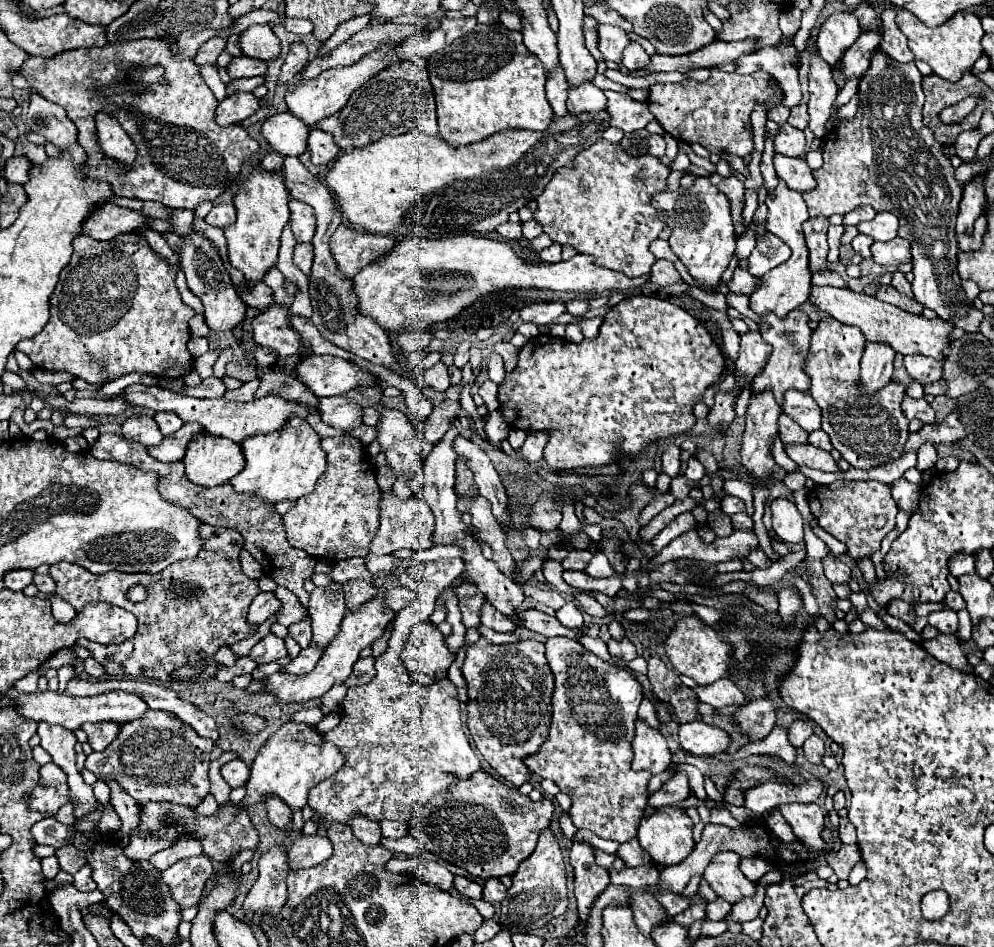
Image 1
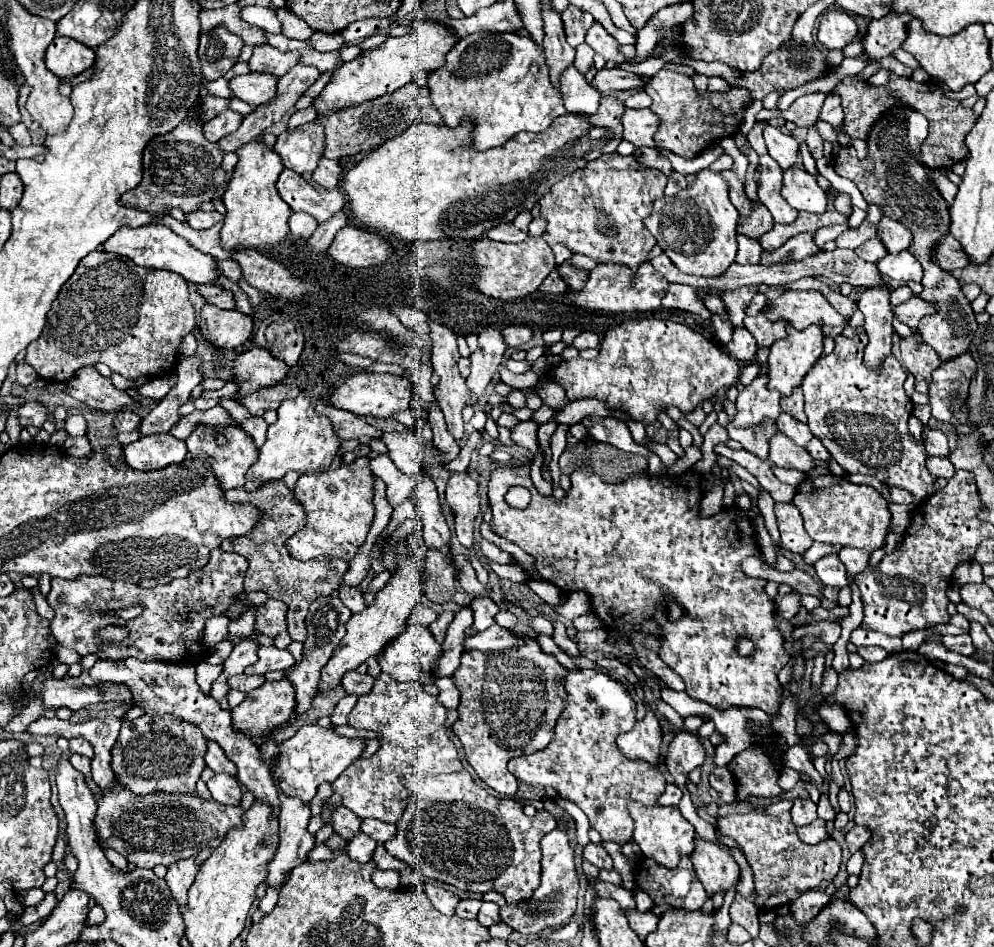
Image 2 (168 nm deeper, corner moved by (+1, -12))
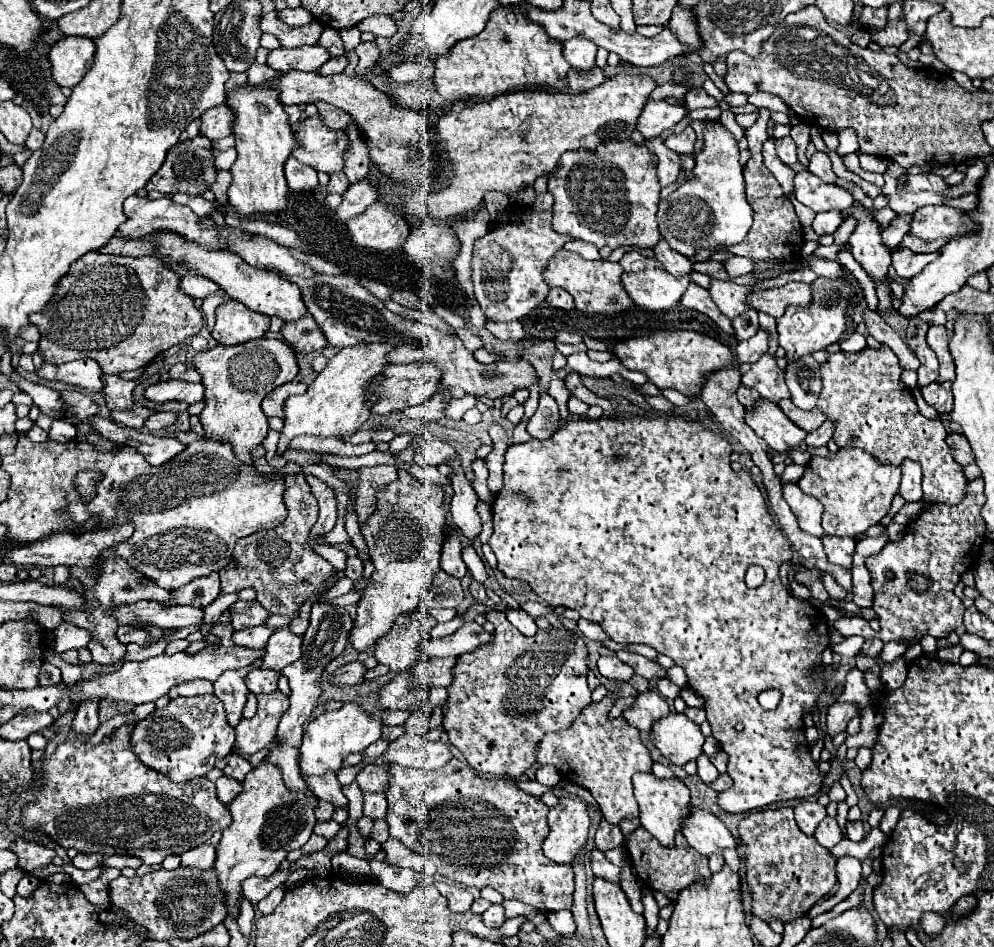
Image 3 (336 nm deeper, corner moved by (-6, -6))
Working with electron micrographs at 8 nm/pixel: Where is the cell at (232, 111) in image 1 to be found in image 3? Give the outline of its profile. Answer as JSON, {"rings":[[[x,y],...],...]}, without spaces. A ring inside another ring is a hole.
{"rings":[[[219,105],[201,115],[201,135],[207,135],[211,141],[223,139],[233,133],[233,109],[227,105]]]}

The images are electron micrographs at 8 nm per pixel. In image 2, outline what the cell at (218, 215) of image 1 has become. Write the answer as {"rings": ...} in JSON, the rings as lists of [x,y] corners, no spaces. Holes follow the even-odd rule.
{"rings":[[[198,209],[198,211],[192,211],[192,213],[186,213],[186,219],[188,219],[188,225],[192,229],[208,229],[208,227],[216,225],[222,219],[222,215],[218,215],[216,211],[204,213],[204,211]]]}

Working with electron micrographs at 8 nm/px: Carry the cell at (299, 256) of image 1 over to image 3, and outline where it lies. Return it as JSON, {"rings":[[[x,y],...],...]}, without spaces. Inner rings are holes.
{"rings":[[[363,179],[363,181],[351,185],[343,193],[343,201],[335,209],[335,215],[339,217],[339,221],[347,221],[351,217],[357,217],[361,211],[365,211],[375,201],[377,201],[377,189],[367,179]]]}

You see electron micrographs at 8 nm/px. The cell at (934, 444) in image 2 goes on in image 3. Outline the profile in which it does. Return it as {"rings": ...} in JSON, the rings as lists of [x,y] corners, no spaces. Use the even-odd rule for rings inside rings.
{"rings":[[[949,433],[949,435],[947,435],[947,445],[949,445],[949,449],[951,449],[953,459],[955,459],[959,465],[973,463],[973,455],[969,453],[969,441],[965,441],[965,437],[963,437],[961,433]]]}

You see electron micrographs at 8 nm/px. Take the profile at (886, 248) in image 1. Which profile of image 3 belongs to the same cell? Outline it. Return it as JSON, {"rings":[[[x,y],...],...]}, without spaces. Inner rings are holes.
{"rings":[[[899,247],[895,251],[891,251],[893,257],[893,269],[897,271],[899,277],[903,279],[911,279],[915,275],[919,275],[931,261],[937,259],[937,253],[915,253],[907,247]]]}

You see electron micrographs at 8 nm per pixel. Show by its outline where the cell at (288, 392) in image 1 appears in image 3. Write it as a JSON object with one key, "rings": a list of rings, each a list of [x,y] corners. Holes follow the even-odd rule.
{"rings":[[[289,381],[285,385],[279,385],[277,389],[273,389],[271,393],[267,393],[267,397],[263,399],[261,407],[263,407],[263,413],[267,417],[281,417],[283,419],[283,403],[289,395],[295,395],[295,393],[305,393],[307,385],[305,383],[297,383],[297,381]]]}

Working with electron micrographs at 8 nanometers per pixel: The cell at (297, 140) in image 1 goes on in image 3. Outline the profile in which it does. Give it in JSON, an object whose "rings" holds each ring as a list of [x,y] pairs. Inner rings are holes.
{"rings":[[[319,113],[307,117],[297,125],[295,141],[297,147],[293,149],[293,157],[297,161],[325,173],[343,169],[343,149],[347,143],[347,133],[325,127]]]}

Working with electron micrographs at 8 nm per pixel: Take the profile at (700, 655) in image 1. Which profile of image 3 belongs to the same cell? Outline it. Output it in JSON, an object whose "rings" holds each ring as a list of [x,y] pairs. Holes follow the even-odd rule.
{"rings":[[[623,413],[617,419],[571,419],[567,421],[551,439],[531,439],[521,445],[511,445],[505,453],[503,463],[503,489],[495,497],[491,511],[493,511],[493,535],[489,545],[499,561],[499,571],[503,571],[511,579],[521,579],[531,585],[531,589],[547,603],[547,605],[565,605],[575,609],[583,619],[599,623],[603,631],[615,643],[643,643],[653,647],[657,653],[669,655],[679,667],[685,669],[689,677],[689,687],[695,689],[699,695],[705,697],[705,711],[707,721],[711,723],[713,737],[721,743],[721,749],[727,751],[729,763],[727,773],[735,781],[731,789],[719,793],[719,807],[729,813],[745,813],[751,809],[761,809],[777,801],[789,799],[803,799],[815,795],[823,783],[819,775],[817,763],[809,755],[809,747],[805,741],[805,725],[803,725],[803,711],[813,711],[819,693],[823,691],[825,683],[823,677],[813,679],[809,677],[809,667],[821,659],[823,649],[827,647],[827,631],[829,625],[821,609],[815,609],[811,603],[795,599],[787,593],[783,581],[779,579],[779,565],[793,557],[789,549],[789,541],[781,535],[779,525],[773,521],[765,507],[765,499],[757,485],[753,483],[751,473],[739,471],[735,473],[729,465],[731,445],[715,435],[713,431],[703,429],[699,423],[693,423],[679,415],[659,415],[659,417],[639,417],[633,413]],[[639,453],[639,455],[637,455]],[[697,453],[703,453],[697,455]],[[621,457],[621,459],[617,459]],[[523,497],[531,497],[533,503],[527,503]],[[749,565],[761,565],[767,573],[763,585],[757,589],[745,587],[745,571]],[[765,689],[779,689],[781,703],[775,711],[765,711],[757,703],[757,695]],[[741,727],[741,731],[739,731]]]}

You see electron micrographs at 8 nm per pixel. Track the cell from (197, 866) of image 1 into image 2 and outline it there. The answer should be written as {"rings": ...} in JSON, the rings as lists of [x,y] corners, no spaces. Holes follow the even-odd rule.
{"rings":[[[194,857],[194,859],[180,859],[178,863],[172,863],[168,867],[166,883],[180,905],[188,903],[188,889],[196,879],[200,863],[202,863],[202,857]]]}

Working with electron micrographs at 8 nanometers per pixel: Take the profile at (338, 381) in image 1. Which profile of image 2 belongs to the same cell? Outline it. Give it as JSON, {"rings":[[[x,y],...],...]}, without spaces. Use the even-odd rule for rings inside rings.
{"rings":[[[360,373],[360,375],[352,375],[352,377],[346,377],[346,381],[334,389],[334,395],[330,397],[330,403],[338,409],[344,409],[344,411],[350,411],[358,417],[364,417],[364,415],[372,415],[372,417],[392,417],[394,413],[398,411],[404,411],[404,409],[410,409],[410,403],[412,403],[412,397],[414,397],[414,385],[408,377],[402,377],[402,375],[378,375],[378,373]]]}

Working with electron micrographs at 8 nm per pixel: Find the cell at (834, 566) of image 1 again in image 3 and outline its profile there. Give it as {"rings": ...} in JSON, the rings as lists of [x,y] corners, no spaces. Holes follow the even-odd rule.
{"rings":[[[823,535],[821,541],[825,545],[825,553],[827,553],[829,563],[851,569],[851,559],[853,559],[853,551],[855,551],[855,539]]]}

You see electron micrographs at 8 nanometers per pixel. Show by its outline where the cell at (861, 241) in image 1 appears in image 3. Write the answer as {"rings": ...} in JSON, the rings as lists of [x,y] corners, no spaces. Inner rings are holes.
{"rings":[[[911,215],[895,217],[895,219],[881,231],[883,245],[889,247],[889,249],[897,249],[899,243],[901,243],[901,239],[903,239],[905,233],[909,231],[909,221],[911,221]]]}

